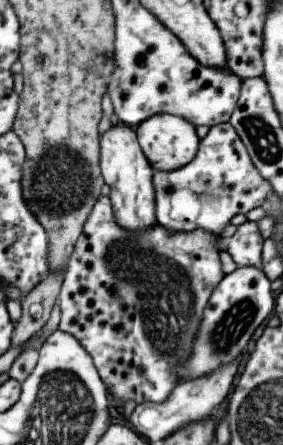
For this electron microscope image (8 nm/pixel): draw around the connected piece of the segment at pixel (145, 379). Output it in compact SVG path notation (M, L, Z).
M100 195L96 201L88 220L82 229L82 234L76 241L74 250L69 256L69 261L63 274L63 283L59 292L57 305L61 310L61 319L59 329L71 334L86 349L86 352L92 357L94 366L102 382L106 385L108 392L114 398L120 398L122 402L134 400L148 400L155 403L163 403L173 392L179 382L179 374L175 367L182 365L190 358L193 353L193 344L197 337L199 326L202 322L205 306L209 304L209 298L213 290L220 284L224 278L225 272L222 270L219 242L214 234L210 234L207 229L194 229L188 232L172 232L156 222L150 228L141 231L131 231L122 228L115 219L114 209L109 196Z

